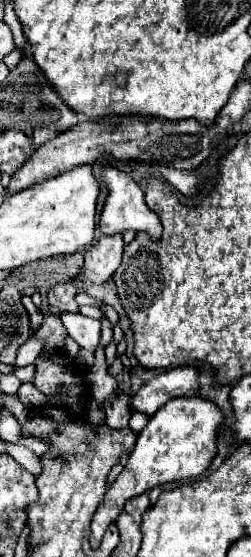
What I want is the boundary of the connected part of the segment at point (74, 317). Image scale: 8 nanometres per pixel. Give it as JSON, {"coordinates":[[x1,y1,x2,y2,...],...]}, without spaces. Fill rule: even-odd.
{"coordinates":[[63,313,61,321,67,329,67,333,77,341,79,345,79,363,85,369,93,367,95,351,99,347,99,335,101,335,101,323,97,319,89,319,81,313]]}

